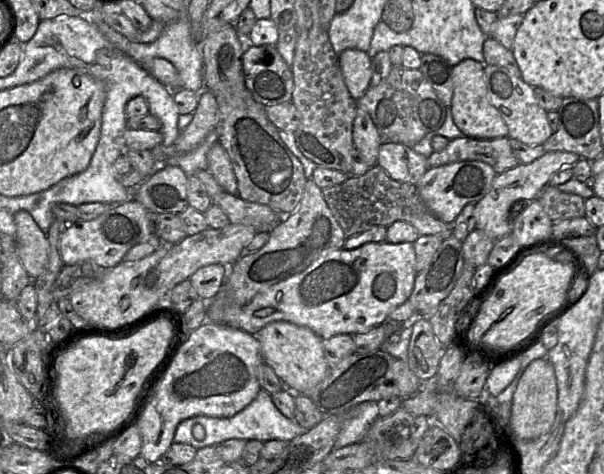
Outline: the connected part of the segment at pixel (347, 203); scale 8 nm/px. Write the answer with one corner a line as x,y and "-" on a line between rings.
376,164
361,176
350,176
345,182
322,189
323,197
343,229
346,238
374,226
387,227
395,221
410,223
420,235
452,235
452,224
437,218
421,200
416,185
392,179

